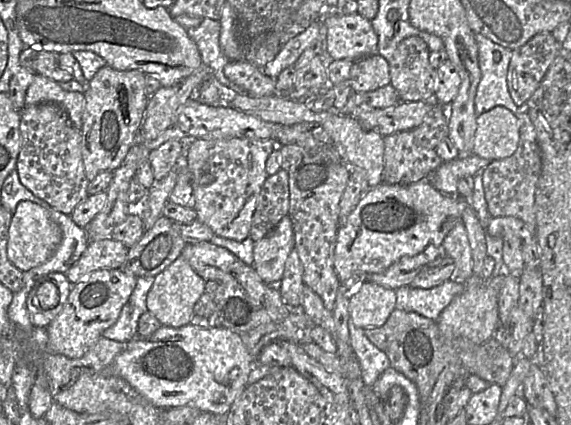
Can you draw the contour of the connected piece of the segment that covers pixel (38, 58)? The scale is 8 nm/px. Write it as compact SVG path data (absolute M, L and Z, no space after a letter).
M23 46L19 56L19 66L55 82L67 82L73 79L71 71L60 65L58 53L43 49Z

